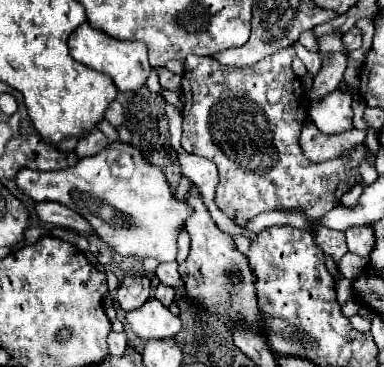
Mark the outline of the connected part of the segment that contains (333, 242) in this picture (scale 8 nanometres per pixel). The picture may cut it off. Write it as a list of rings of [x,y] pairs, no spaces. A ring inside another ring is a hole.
[[[282,48],[268,58],[262,58],[254,66],[234,68],[224,66],[212,56],[190,56],[186,58],[184,66],[184,134],[182,134],[182,148],[186,152],[204,156],[218,166],[220,184],[216,188],[216,206],[232,218],[238,226],[246,226],[250,218],[268,212],[268,210],[284,210],[284,212],[300,212],[310,220],[310,228],[306,228],[312,236],[316,246],[326,254],[332,256],[334,262],[348,252],[344,232],[328,230],[320,224],[322,214],[332,210],[340,202],[340,194],[348,188],[362,184],[360,176],[360,162],[366,154],[366,146],[358,144],[350,152],[326,160],[320,164],[310,162],[300,146],[300,130],[308,118],[308,98],[300,88],[300,78],[292,72],[292,60],[296,52],[294,48]]]

